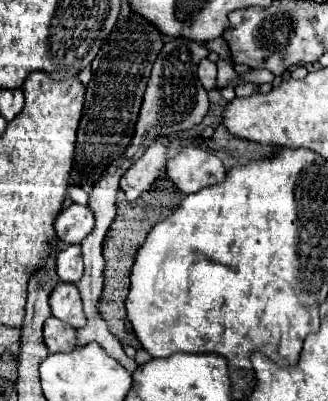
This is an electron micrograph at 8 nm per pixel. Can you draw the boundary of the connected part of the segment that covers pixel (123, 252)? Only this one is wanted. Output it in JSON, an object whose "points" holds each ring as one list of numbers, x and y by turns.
{"points":[[122,194,116,200,116,208,118,208,118,214,116,214,116,218,106,234,106,240,104,240,104,258,106,258,104,292,102,292,98,310,100,310,100,316,104,318,104,322,108,324,108,330,120,340,120,344,140,348,140,342,130,326,128,316,126,316,126,296,130,292,130,270,132,270,136,252,144,244,150,228,156,224,156,220,160,220,158,218,160,214,156,214,152,206,144,206,142,202,126,202]]}

